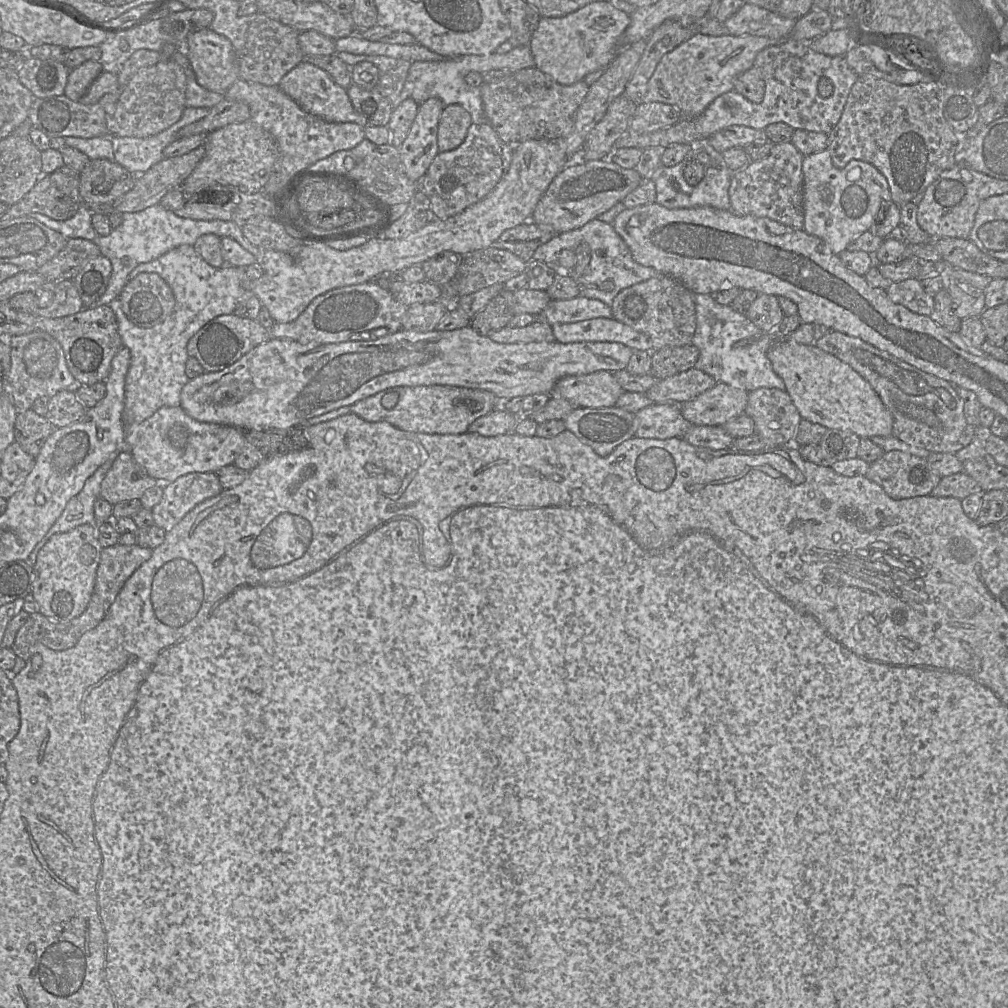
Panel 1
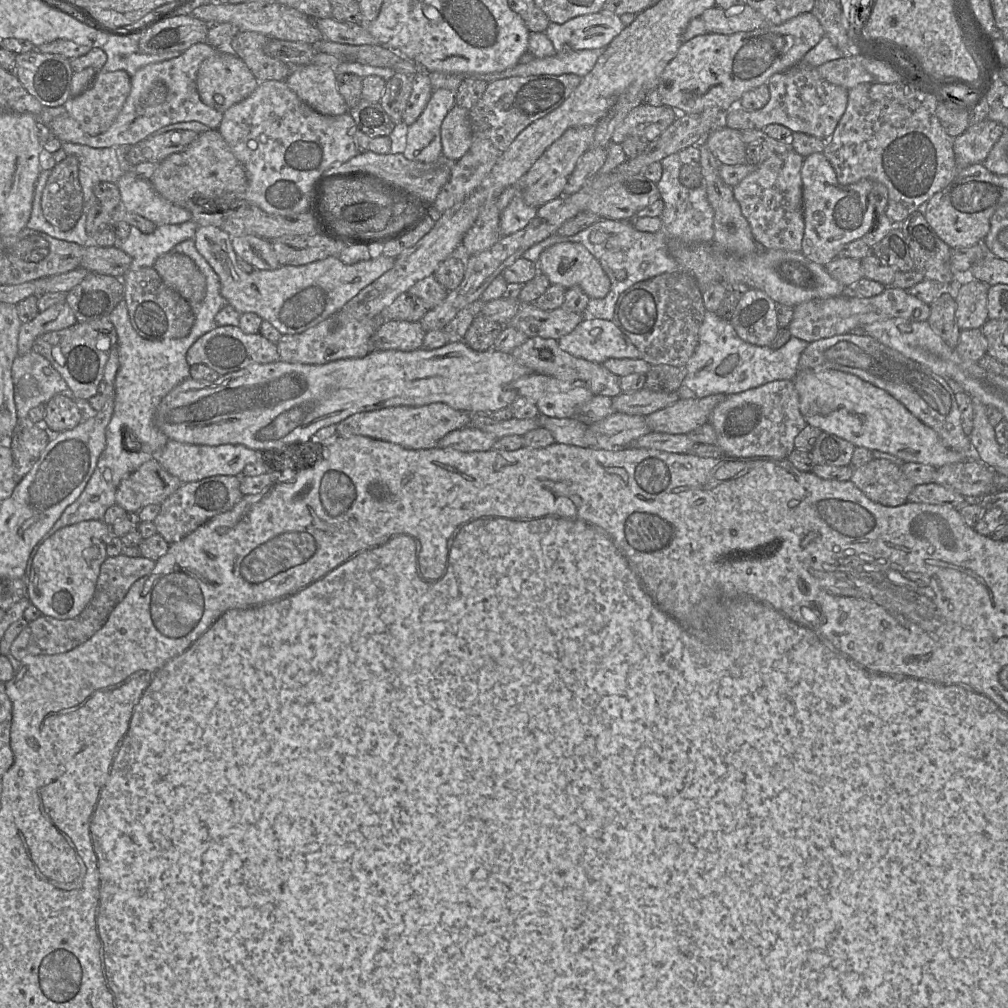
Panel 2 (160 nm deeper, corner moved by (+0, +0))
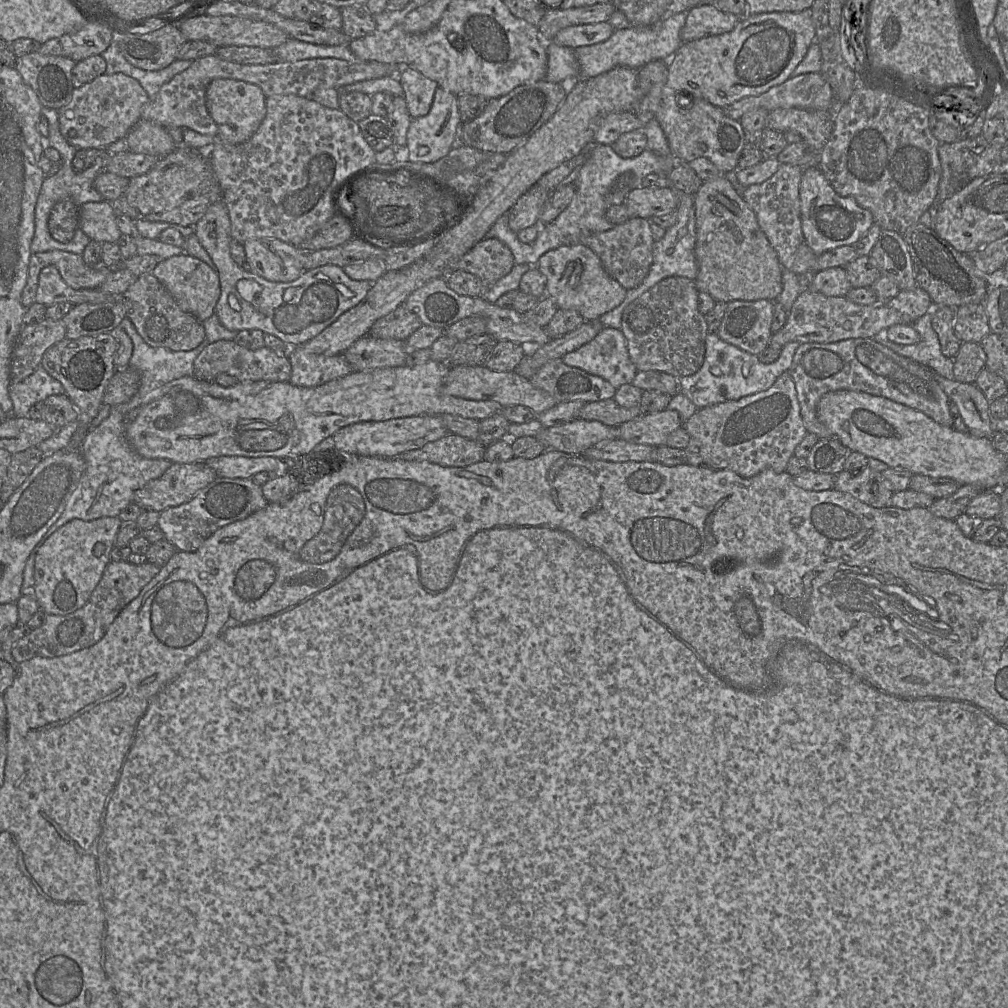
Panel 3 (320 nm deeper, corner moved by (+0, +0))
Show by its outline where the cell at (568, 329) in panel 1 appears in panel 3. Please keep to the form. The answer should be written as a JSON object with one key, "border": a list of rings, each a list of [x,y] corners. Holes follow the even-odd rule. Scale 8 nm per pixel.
{"border":[[[603,327],[590,342],[562,358],[571,367],[602,377],[615,389],[632,384],[637,368],[632,362],[620,329]]]}

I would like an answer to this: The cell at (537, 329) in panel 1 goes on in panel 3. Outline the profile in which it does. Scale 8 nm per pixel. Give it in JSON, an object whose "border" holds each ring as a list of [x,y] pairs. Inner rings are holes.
{"border":[[[562,359],[544,364],[530,379],[533,386],[542,389],[558,403],[596,402],[613,398],[616,389],[602,377],[566,365]]]}

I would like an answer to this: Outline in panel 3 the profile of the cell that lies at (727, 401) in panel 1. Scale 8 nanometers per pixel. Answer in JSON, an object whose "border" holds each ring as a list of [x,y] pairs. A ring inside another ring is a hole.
{"border":[[[665,409],[651,414],[641,414],[619,426],[617,438],[625,441],[659,447],[666,445],[668,436],[683,426],[676,410]]]}

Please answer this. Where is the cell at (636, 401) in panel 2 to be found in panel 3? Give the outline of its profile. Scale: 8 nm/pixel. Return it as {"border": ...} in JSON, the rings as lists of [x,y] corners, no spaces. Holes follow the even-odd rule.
{"border":[[[614,398],[585,403],[578,414],[579,419],[599,421],[607,426],[617,427],[642,414],[640,406],[626,408],[617,404]]]}

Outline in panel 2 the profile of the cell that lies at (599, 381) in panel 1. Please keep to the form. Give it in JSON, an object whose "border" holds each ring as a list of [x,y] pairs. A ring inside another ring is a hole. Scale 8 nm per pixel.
{"border":[[[535,373],[515,380],[513,388],[533,402],[541,415],[554,418],[577,416],[578,408],[594,396],[584,385]]]}

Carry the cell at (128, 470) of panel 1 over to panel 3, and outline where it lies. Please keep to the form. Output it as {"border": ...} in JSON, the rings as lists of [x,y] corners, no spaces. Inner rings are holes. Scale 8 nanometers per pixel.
{"border":[[[205,462],[172,463],[159,478],[150,480],[133,494],[133,503],[144,510],[161,512],[192,499],[217,478]]]}

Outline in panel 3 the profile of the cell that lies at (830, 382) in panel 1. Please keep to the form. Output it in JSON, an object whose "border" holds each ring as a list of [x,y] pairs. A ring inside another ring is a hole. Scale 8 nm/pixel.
{"border":[[[851,390],[830,392],[820,399],[817,416],[850,451],[881,460],[891,468],[909,470],[914,475],[951,478],[961,486],[971,484],[982,490],[991,490],[998,489],[998,478],[1007,467],[1007,456],[994,447],[991,438],[976,437],[968,432],[942,426],[923,412],[885,397]]]}

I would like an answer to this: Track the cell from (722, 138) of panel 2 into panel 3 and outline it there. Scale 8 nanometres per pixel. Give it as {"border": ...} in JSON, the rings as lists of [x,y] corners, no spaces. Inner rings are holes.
{"border":[[[654,60],[637,70],[638,86],[642,92],[639,103],[639,114],[653,117],[660,124],[670,147],[672,157],[677,163],[688,163],[696,158],[704,157],[711,161],[721,172],[728,173],[738,169],[738,160],[745,143],[752,135],[745,133],[740,122],[726,116],[723,109],[716,107],[701,98],[692,98],[688,92],[676,92],[667,87],[668,60]]]}

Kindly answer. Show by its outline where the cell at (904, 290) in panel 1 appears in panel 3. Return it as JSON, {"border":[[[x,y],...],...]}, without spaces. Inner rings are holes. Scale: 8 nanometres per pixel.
{"border":[[[804,288],[792,305],[785,325],[775,332],[769,345],[782,349],[788,342],[833,343],[851,338],[873,338],[881,330],[895,324],[912,324],[906,315],[893,309],[885,302],[875,305],[860,305],[846,296],[826,296],[820,292]]]}

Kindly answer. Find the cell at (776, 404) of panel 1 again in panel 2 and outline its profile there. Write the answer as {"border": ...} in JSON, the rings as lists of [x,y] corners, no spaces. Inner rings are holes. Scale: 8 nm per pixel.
{"border":[[[777,380],[754,389],[727,395],[710,414],[716,443],[728,457],[786,459],[795,449],[795,437],[807,425],[800,412],[793,380]]]}

